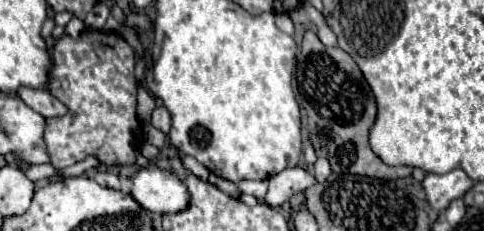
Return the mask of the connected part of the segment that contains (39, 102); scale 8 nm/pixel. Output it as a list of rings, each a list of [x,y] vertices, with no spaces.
[[[19,87],[17,97],[21,97],[33,111],[41,113],[43,117],[57,117],[65,115],[65,105],[59,103],[47,89],[31,89],[31,87]]]

